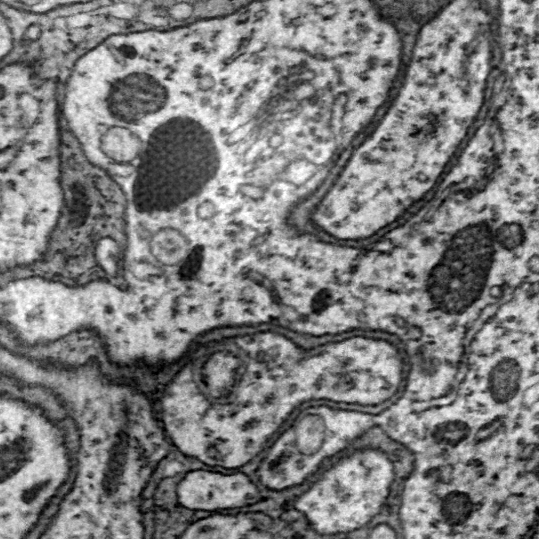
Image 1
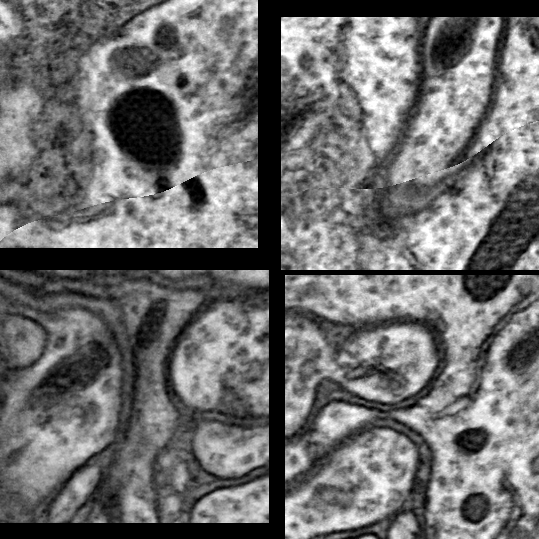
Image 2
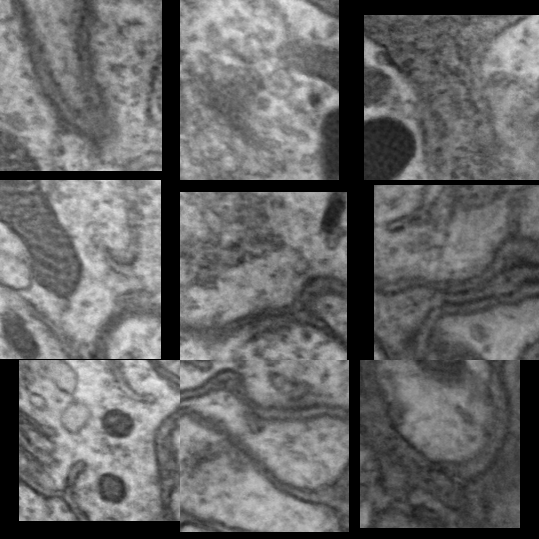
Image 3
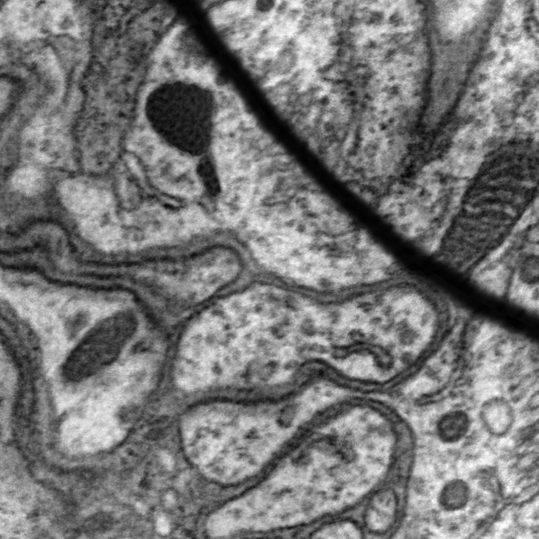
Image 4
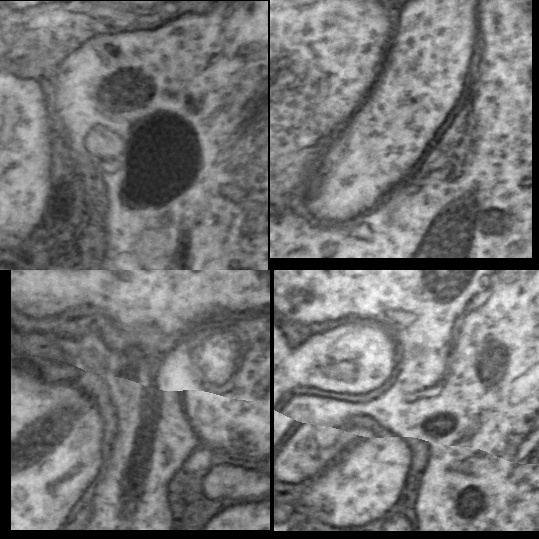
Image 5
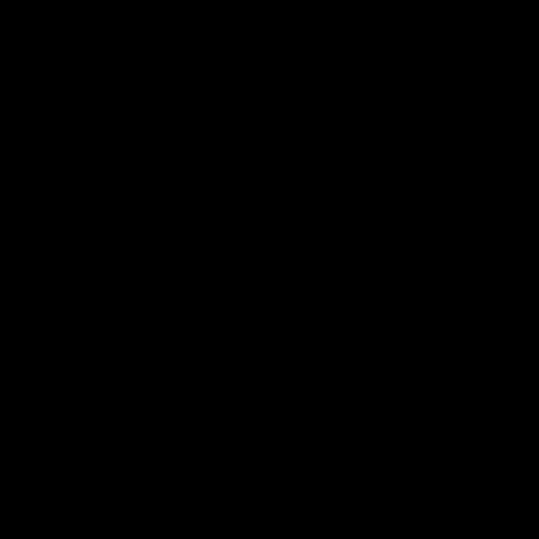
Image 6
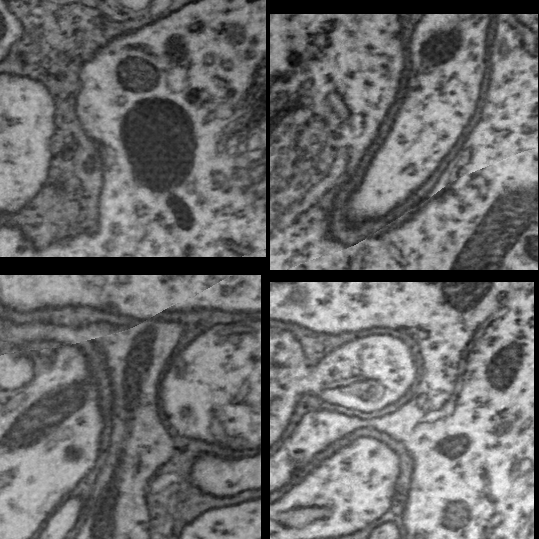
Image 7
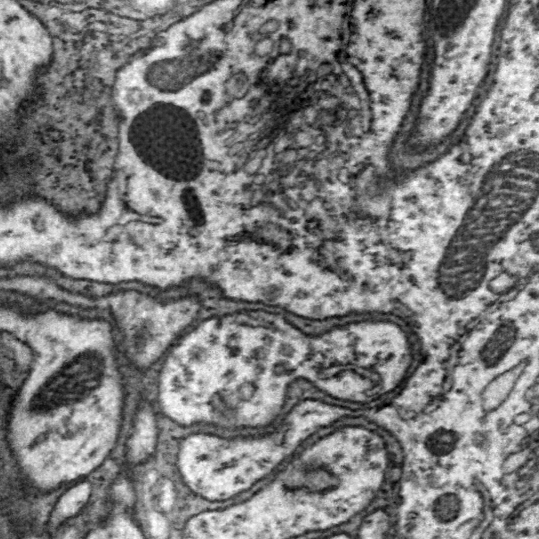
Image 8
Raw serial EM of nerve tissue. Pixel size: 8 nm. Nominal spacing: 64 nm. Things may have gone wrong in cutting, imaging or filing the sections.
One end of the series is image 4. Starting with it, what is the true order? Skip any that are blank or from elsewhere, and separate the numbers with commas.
4, 3, 8, 2, 7, 5, 1

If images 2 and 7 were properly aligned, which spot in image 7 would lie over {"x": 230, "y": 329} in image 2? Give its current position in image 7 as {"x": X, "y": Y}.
{"x": 220, "y": 350}

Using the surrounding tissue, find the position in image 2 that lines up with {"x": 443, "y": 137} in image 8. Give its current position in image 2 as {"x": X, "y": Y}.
{"x": 441, "y": 158}

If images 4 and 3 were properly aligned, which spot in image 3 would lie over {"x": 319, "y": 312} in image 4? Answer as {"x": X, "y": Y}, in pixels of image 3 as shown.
{"x": 223, "y": 343}

